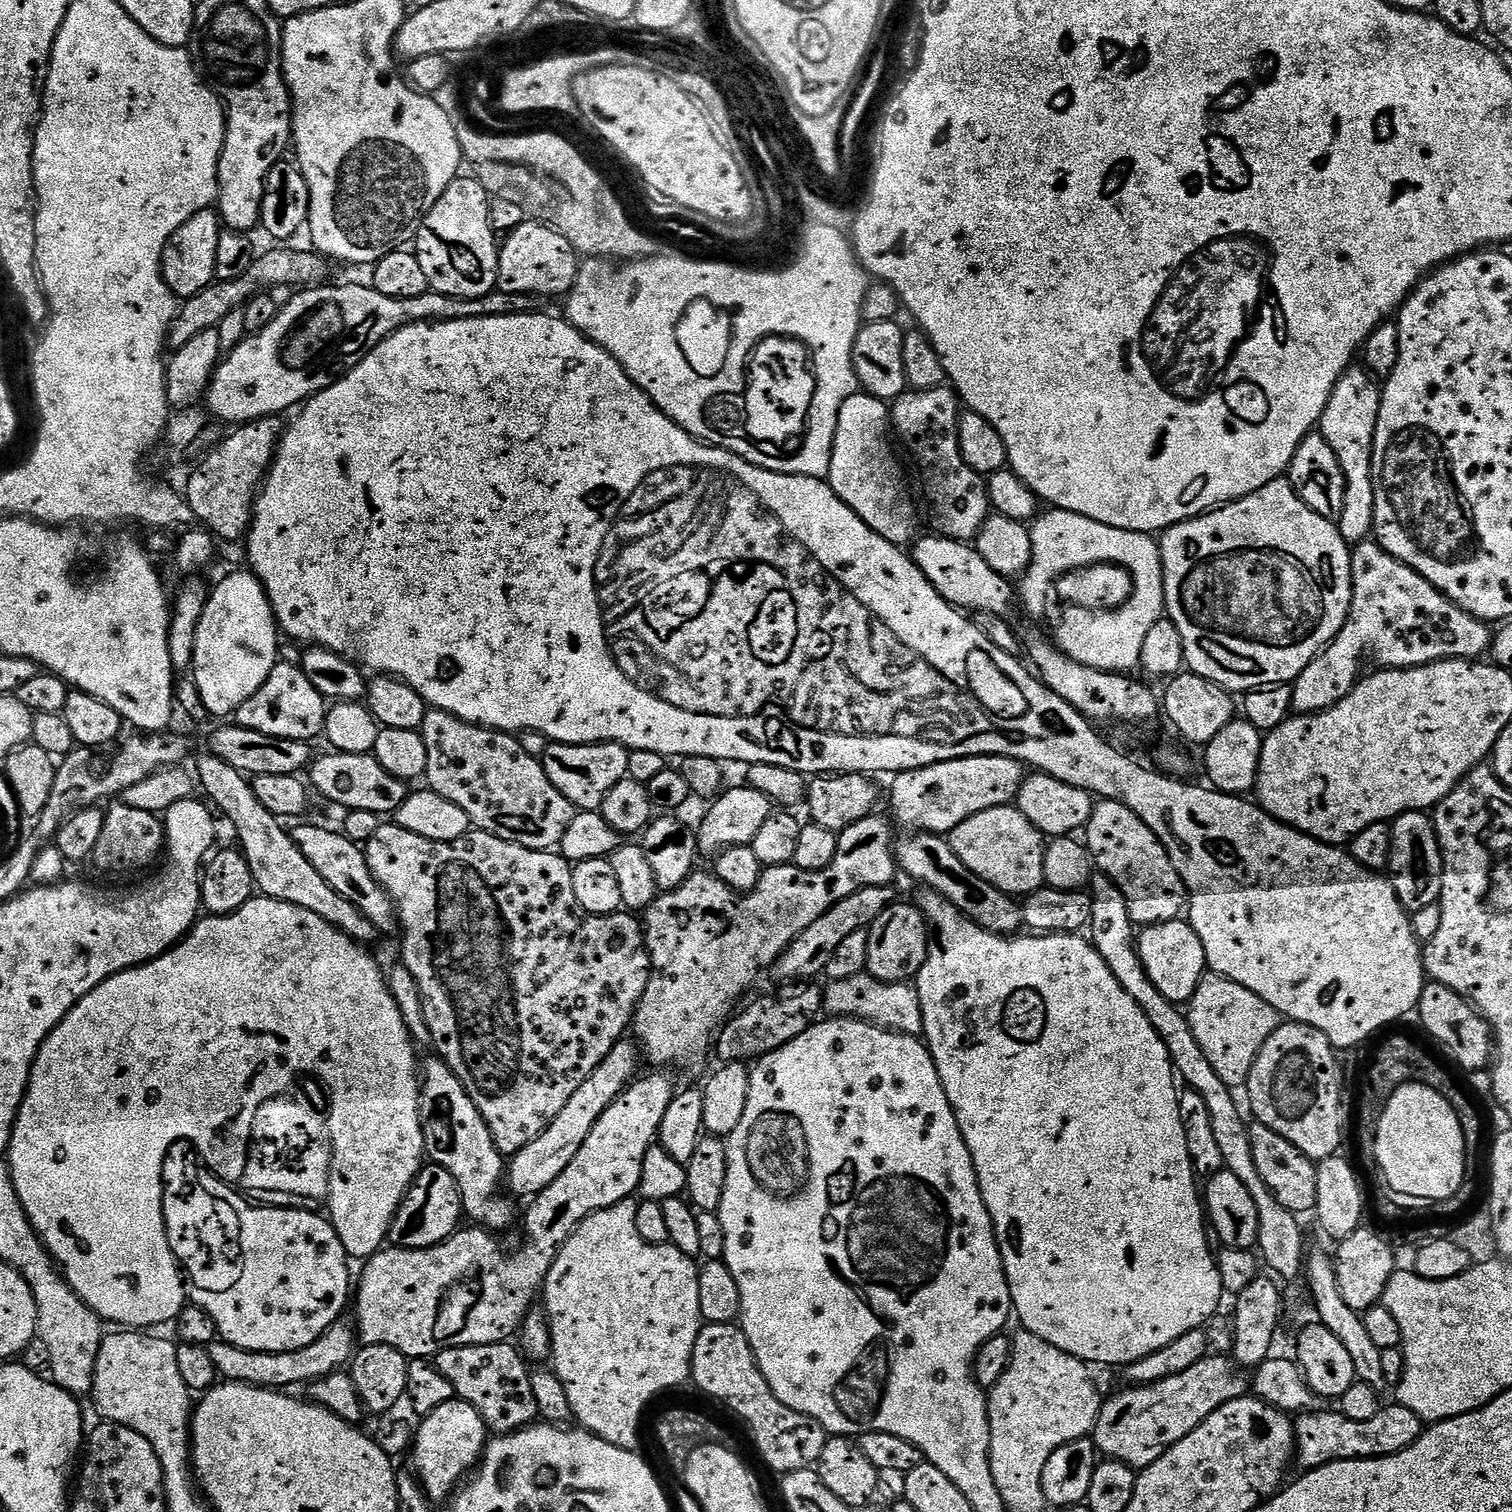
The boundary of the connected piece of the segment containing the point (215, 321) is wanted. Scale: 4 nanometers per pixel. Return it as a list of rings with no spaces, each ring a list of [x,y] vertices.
[[[276,246],[273,252],[261,251],[250,266],[250,270],[246,270],[246,274],[242,274],[242,278],[216,280],[206,290],[187,297],[179,305],[172,328],[168,331],[167,347],[172,350],[181,348],[186,346],[186,342],[190,342],[190,338],[194,338],[211,328],[217,329],[231,311],[238,308],[243,309],[245,304],[257,294],[258,290],[275,290],[283,284],[316,286],[325,279],[323,276],[327,274],[328,267],[330,267],[329,261],[325,257],[312,250],[307,250],[308,252],[287,252],[284,248],[287,247]]]

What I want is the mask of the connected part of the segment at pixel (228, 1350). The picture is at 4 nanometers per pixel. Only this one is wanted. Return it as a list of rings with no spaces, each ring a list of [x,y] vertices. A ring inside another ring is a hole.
[[[344,1320],[332,1324],[308,1347],[288,1352],[256,1352],[244,1351],[240,1347],[221,1340],[207,1345],[208,1353],[217,1373],[231,1383],[250,1384],[259,1388],[275,1388],[284,1390],[294,1384],[313,1383],[337,1371],[341,1371],[352,1359],[356,1350],[355,1329]]]

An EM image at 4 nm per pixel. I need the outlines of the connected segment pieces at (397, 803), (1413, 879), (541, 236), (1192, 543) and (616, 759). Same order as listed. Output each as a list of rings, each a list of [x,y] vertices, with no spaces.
[[[329,752],[322,757],[320,755],[312,762],[308,770],[311,787],[316,789],[330,801],[344,806],[347,811],[370,810],[379,812],[382,816],[394,814],[400,808],[402,802],[410,794],[409,785],[398,778],[394,778],[375,758],[375,755],[364,753],[362,755],[350,755],[348,753]]]
[[[1424,810],[1403,812],[1401,816],[1391,821],[1390,827],[1392,845],[1386,872],[1390,877],[1392,889],[1396,891],[1396,899],[1409,913],[1426,910],[1426,906],[1439,901],[1440,892],[1444,888],[1442,886],[1444,859],[1440,853],[1433,817]]]
[[[525,222],[507,233],[500,248],[496,288],[510,294],[534,294],[551,298],[571,292],[578,271],[578,253],[571,242],[547,223]]]
[[[1287,478],[1271,480],[1262,490],[1233,500],[1231,504],[1211,509],[1203,516],[1195,516],[1193,520],[1184,520],[1167,529],[1159,537],[1160,557],[1164,567],[1164,607],[1167,619],[1175,624],[1178,634],[1182,634],[1184,647],[1184,663],[1187,671],[1196,676],[1206,678],[1227,692],[1243,694],[1255,688],[1265,688],[1271,684],[1291,684],[1306,670],[1306,666],[1342,630],[1352,605],[1352,553],[1349,541],[1340,533],[1339,527],[1333,521],[1322,518],[1306,506],[1292,489],[1292,482]]]
[[[605,742],[603,744],[558,744],[549,743],[544,751],[542,763],[546,778],[578,810],[594,812],[600,809],[606,794],[614,790],[618,781],[628,775],[629,749],[623,744]]]

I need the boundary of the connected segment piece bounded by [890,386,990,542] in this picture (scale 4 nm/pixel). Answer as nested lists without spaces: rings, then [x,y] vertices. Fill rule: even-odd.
[[[951,387],[921,392],[908,390],[891,401],[890,424],[916,459],[916,468],[924,483],[924,496],[928,499],[928,516],[936,527],[933,529],[952,540],[972,542],[990,515],[990,505],[985,477],[966,466],[958,446],[956,424],[961,411],[962,401]]]

